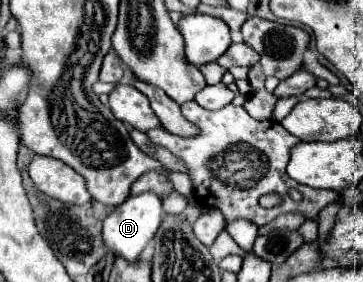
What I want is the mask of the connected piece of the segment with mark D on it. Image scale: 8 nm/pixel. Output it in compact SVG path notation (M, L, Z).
M136 195L128 197L122 205L114 207L112 213L108 213L102 227L102 239L112 257L122 257L128 261L138 259L138 255L146 249L146 245L156 235L156 229L160 227L160 205L162 203L156 195Z

